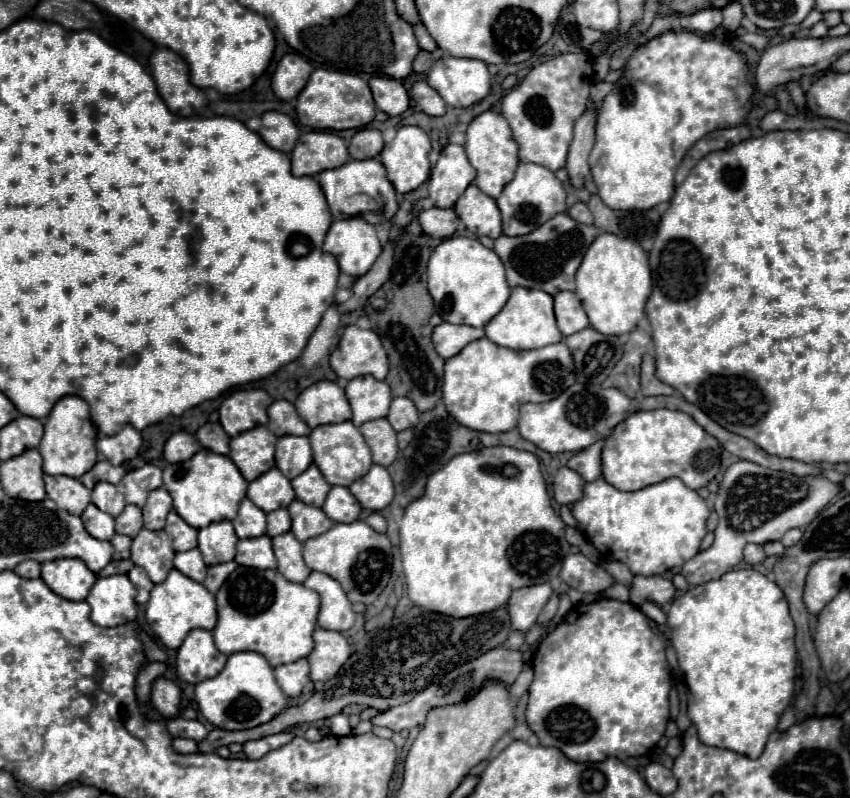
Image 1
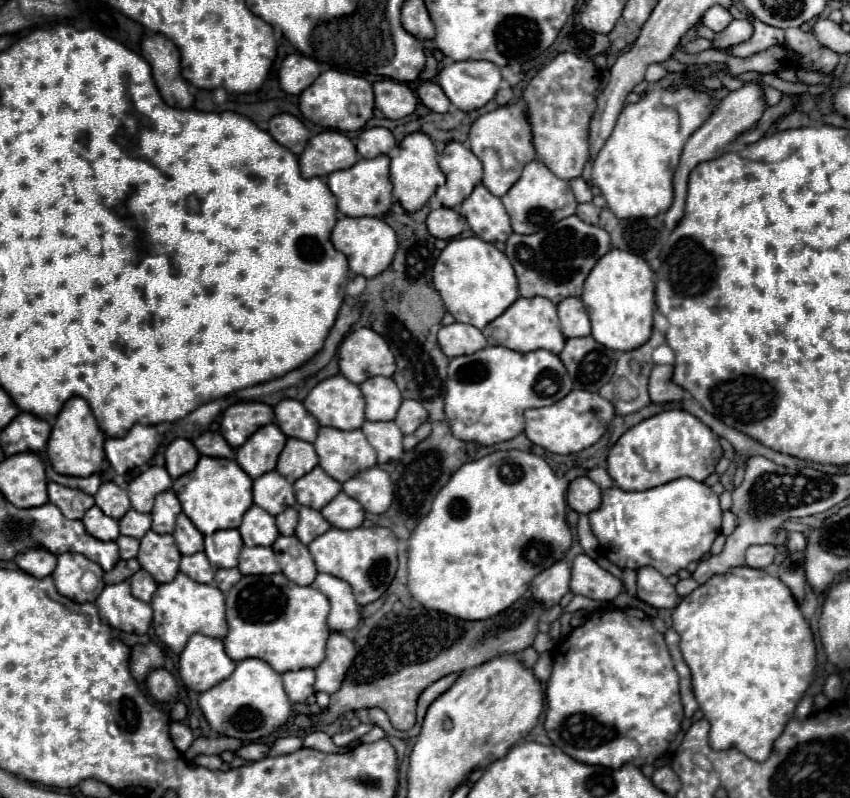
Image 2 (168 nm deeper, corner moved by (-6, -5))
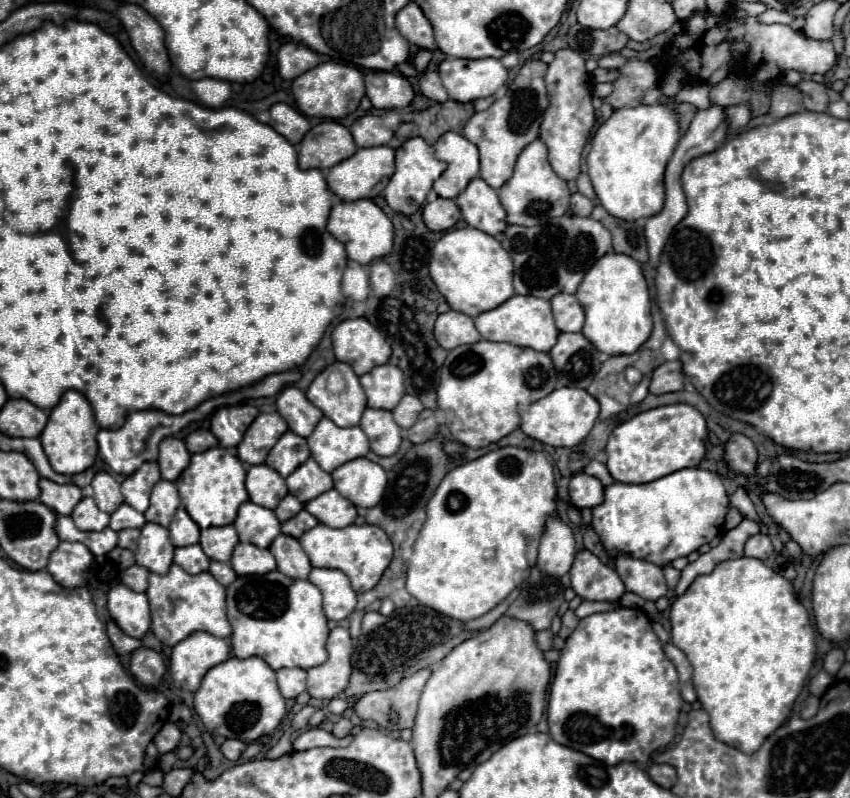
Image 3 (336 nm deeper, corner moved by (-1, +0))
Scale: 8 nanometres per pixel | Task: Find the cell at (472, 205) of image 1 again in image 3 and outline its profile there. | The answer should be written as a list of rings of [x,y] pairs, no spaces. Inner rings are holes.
[[[473,178],[469,186],[455,198],[455,202],[469,226],[491,236],[507,228],[505,210],[499,202],[497,192],[481,178]]]

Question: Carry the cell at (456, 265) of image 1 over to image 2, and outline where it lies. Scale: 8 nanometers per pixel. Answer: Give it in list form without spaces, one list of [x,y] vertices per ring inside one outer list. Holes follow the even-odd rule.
[[[458,237],[446,245],[434,265],[434,287],[458,323],[470,323],[478,329],[484,329],[518,299],[516,275],[508,257],[478,237]]]

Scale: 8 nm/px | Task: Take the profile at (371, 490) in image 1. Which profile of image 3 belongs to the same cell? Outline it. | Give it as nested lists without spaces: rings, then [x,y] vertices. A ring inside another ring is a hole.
[[[355,458],[331,472],[335,490],[355,506],[371,508],[379,504],[387,486],[387,472],[367,458]]]

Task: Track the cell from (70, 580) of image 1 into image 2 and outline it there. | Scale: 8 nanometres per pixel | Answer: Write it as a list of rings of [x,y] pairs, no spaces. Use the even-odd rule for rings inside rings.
[[[62,553],[58,555],[58,565],[52,573],[54,585],[60,595],[86,603],[94,601],[104,587],[104,571],[90,559],[78,553]]]

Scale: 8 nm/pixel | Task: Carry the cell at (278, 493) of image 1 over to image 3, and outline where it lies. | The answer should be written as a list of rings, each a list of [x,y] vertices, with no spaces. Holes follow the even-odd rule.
[[[267,464],[249,466],[245,486],[249,492],[249,500],[265,508],[275,508],[277,502],[287,496],[285,480]]]

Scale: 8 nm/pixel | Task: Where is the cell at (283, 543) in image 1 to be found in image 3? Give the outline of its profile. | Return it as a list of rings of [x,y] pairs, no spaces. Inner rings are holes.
[[[279,534],[273,544],[269,546],[271,554],[275,556],[277,562],[277,570],[281,570],[285,576],[299,580],[299,578],[307,578],[311,572],[311,562],[305,554],[305,550],[301,548],[299,540],[287,534]]]

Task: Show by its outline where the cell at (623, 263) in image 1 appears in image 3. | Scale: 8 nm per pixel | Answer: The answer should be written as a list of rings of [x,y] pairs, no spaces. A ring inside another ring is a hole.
[[[609,252],[599,258],[585,274],[575,296],[585,310],[585,324],[581,332],[589,338],[589,342],[593,342],[593,346],[597,346],[597,350],[609,356],[633,354],[649,338],[653,328],[649,288],[643,278],[641,264],[631,256]]]

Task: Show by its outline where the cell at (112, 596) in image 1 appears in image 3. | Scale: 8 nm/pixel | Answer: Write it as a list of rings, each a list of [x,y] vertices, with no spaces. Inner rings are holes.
[[[117,584],[113,590],[109,590],[107,598],[109,614],[117,622],[117,626],[125,634],[141,640],[151,626],[147,596],[129,590],[125,584]]]

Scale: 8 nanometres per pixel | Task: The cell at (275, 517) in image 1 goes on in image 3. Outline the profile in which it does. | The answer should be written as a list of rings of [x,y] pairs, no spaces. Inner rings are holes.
[[[287,494],[281,502],[279,502],[279,506],[275,508],[275,514],[277,514],[277,518],[279,518],[279,522],[285,522],[285,520],[289,520],[289,518],[293,518],[297,512],[301,512],[303,510],[303,504],[297,500],[297,498],[293,498],[293,494]]]

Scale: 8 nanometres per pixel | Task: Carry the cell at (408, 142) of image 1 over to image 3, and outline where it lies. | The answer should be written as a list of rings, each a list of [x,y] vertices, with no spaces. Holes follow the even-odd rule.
[[[411,138],[411,140],[407,140],[407,142],[397,150],[395,164],[397,164],[395,174],[391,176],[389,184],[385,186],[383,196],[385,196],[385,202],[389,204],[391,210],[409,216],[409,214],[417,212],[417,210],[423,206],[423,202],[425,202],[425,198],[427,198],[433,182],[443,174],[445,162],[441,162],[441,160],[435,158],[433,146],[429,146],[423,138]]]

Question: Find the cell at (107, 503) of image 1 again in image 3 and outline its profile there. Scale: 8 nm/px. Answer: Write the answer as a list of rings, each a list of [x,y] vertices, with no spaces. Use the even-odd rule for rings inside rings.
[[[97,472],[91,486],[93,486],[93,500],[99,506],[99,510],[111,514],[113,510],[117,510],[117,506],[123,504],[119,482],[109,472]]]

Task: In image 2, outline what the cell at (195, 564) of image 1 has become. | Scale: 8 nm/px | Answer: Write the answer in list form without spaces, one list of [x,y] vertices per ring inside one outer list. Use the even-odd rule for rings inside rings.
[[[194,553],[194,555],[182,557],[180,571],[198,583],[212,583],[214,581],[214,569],[210,567],[206,553]]]

